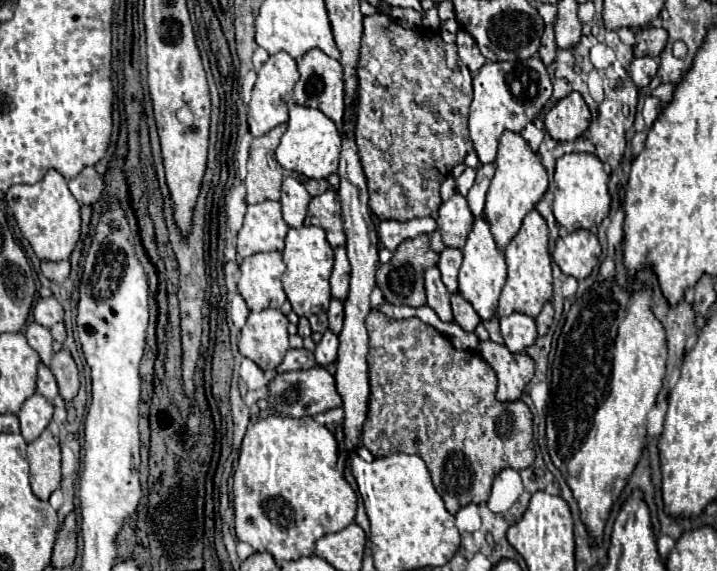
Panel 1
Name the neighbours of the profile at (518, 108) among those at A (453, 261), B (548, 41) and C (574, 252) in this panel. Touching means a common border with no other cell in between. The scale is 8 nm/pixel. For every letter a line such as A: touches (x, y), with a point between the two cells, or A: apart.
A: apart
B: touches (542, 60)
C: apart

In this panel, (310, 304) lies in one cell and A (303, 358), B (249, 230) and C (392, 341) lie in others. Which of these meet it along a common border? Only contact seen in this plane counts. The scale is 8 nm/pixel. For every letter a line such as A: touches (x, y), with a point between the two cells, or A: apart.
A: apart
B: touches (284, 239)
C: apart

